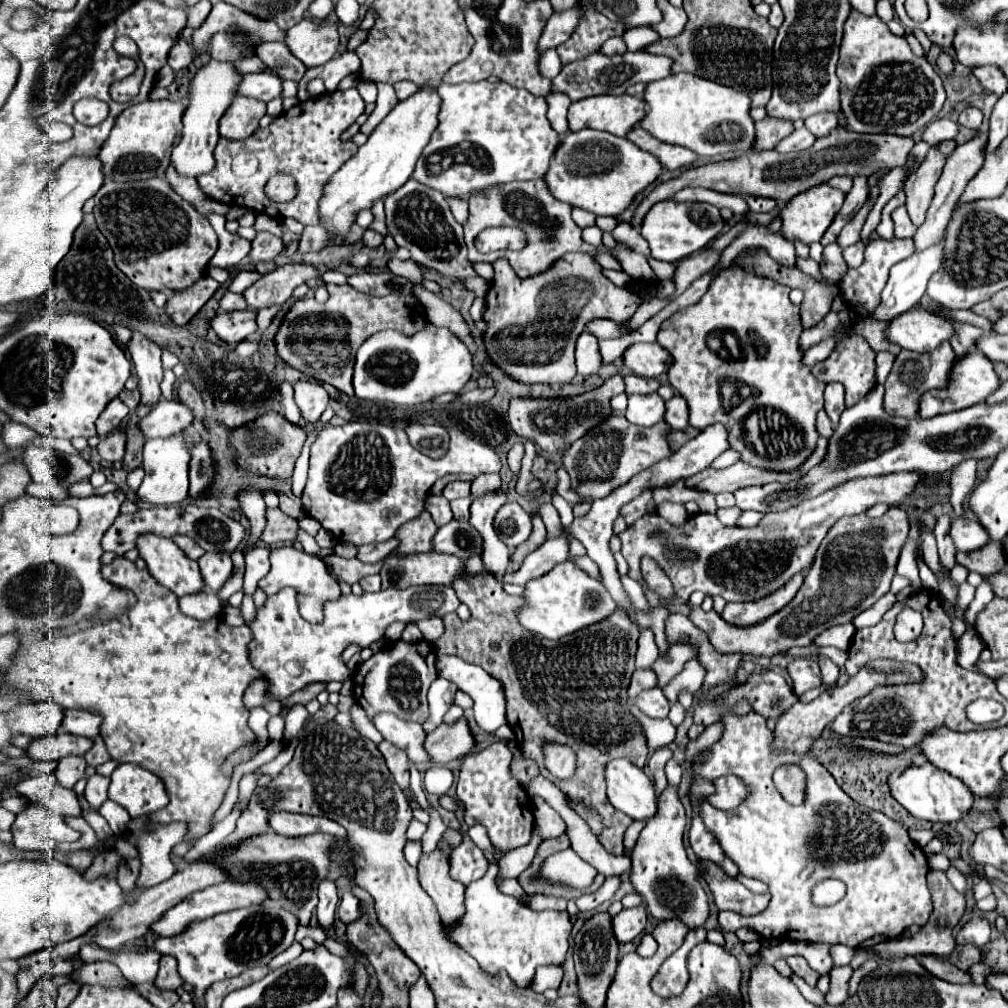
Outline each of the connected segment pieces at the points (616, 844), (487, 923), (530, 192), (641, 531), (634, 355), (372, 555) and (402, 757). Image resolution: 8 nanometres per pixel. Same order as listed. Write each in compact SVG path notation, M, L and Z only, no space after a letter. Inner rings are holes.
M483 573L467 579L461 575L453 581L453 589L461 603L471 609L473 617L463 623L457 613L445 615L445 633L435 641L435 649L483 667L503 683L507 723L515 731L523 755L539 761L543 777L551 779L543 761L545 743L569 745L573 753L577 753L575 777L555 783L563 793L599 809L605 825L599 841L609 853L621 855L623 835L633 821L607 801L605 763L615 757L625 757L637 763L637 767L643 767L647 761L647 739L641 725L629 713L631 701L627 697L629 679L635 671L639 629L635 629L623 609L617 609L609 619L597 625L559 641L549 641L531 635L519 625L517 615L519 609L523 609L525 597L507 595L497 577ZM511 709L515 709L513 715Z
M491 865L489 873L483 879L473 881L465 889L465 913L459 919L459 925L443 929L447 933L447 939L467 951L485 973L499 975L499 971L505 971L515 981L515 985L527 987L537 965L561 965L565 961L571 935L569 913L533 911L529 905L517 901L515 897L503 897L495 885L495 877L497 865Z
M543 179L513 181L507 185L495 185L495 189L487 189L487 193L475 193L475 197L471 197L469 201L469 219L463 223L463 229L465 229L465 243L469 249L471 263L479 261L493 263L497 257L505 257L519 277L533 277L537 273L543 273L553 265L555 259L563 257L565 253L587 251L593 255L595 251L605 249L603 245L593 247L581 239L581 229L571 219L571 205L555 199ZM499 225L521 227L529 239L529 245L521 251L499 251L493 255L479 255L473 243L475 237L485 227L499 227Z
M889 473L885 477L855 479L823 493L821 497L803 501L801 505L791 507L783 513L769 513L757 527L751 529L725 527L721 525L717 515L709 513L691 515L681 527L669 525L659 515L643 515L637 523L633 523L625 533L619 535L619 539L623 541L621 553L629 563L629 577L639 581L641 585L643 579L639 571L639 559L643 555L653 557L671 579L675 587L675 601L665 601L643 585L643 591L653 607L659 607L661 603L683 605L693 591L703 591L705 595L721 595L725 597L725 601L759 601L781 589L795 573L803 573L811 567L819 543L841 517L865 513L877 503L897 507L905 503L909 495L913 495L917 483L921 483L923 477L925 473ZM653 533L667 533L667 539L657 541L655 537L651 537ZM667 543L693 549L699 559L673 567L663 555Z
M657 343L631 345L625 351L625 365L641 377L661 377L671 367L671 353Z
M397 539L391 541L383 541L383 543L373 543L373 545L361 545L357 547L356 558L363 563L377 563L381 559L385 559L395 547L397 547Z
M383 739L377 747L379 747L381 755L385 757L389 771L391 771L393 777L395 777L395 783L403 789L405 796L414 797L411 789L409 789L409 759L407 759L407 755L405 755L399 747L391 745L391 743L385 741L385 739Z

